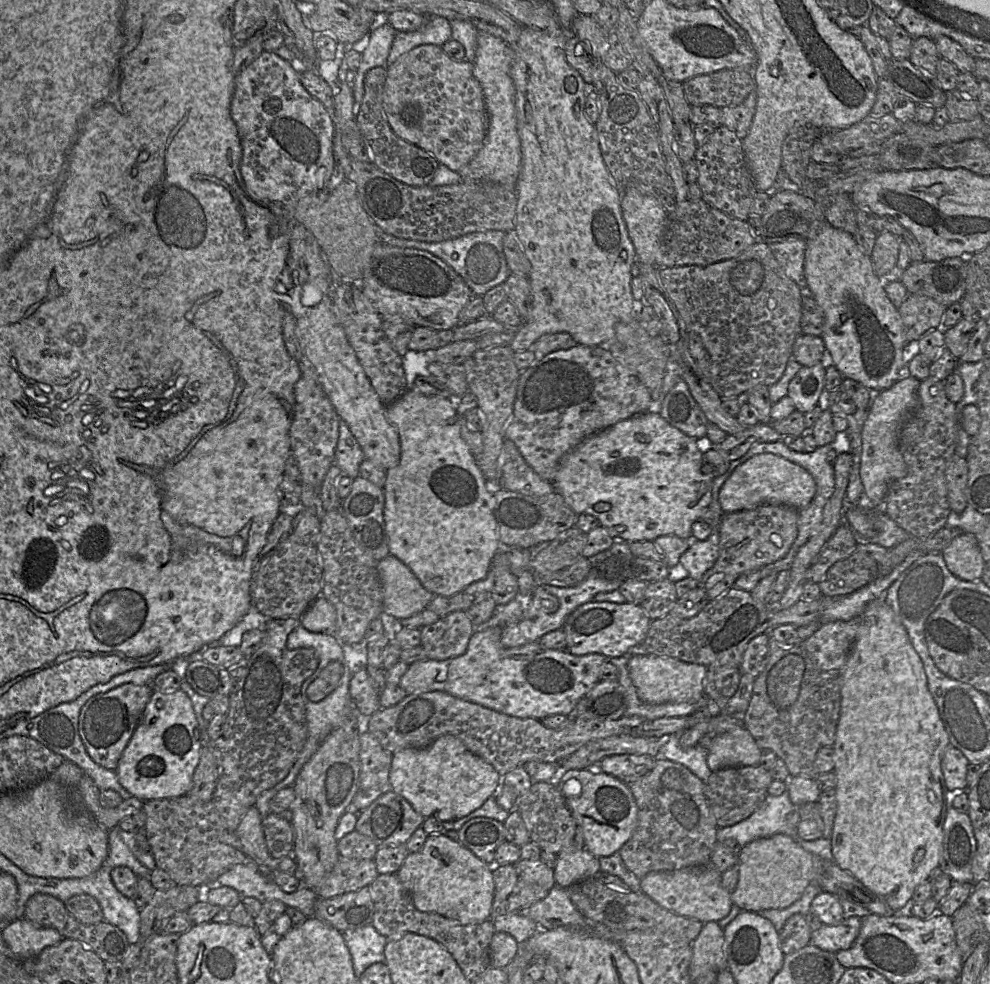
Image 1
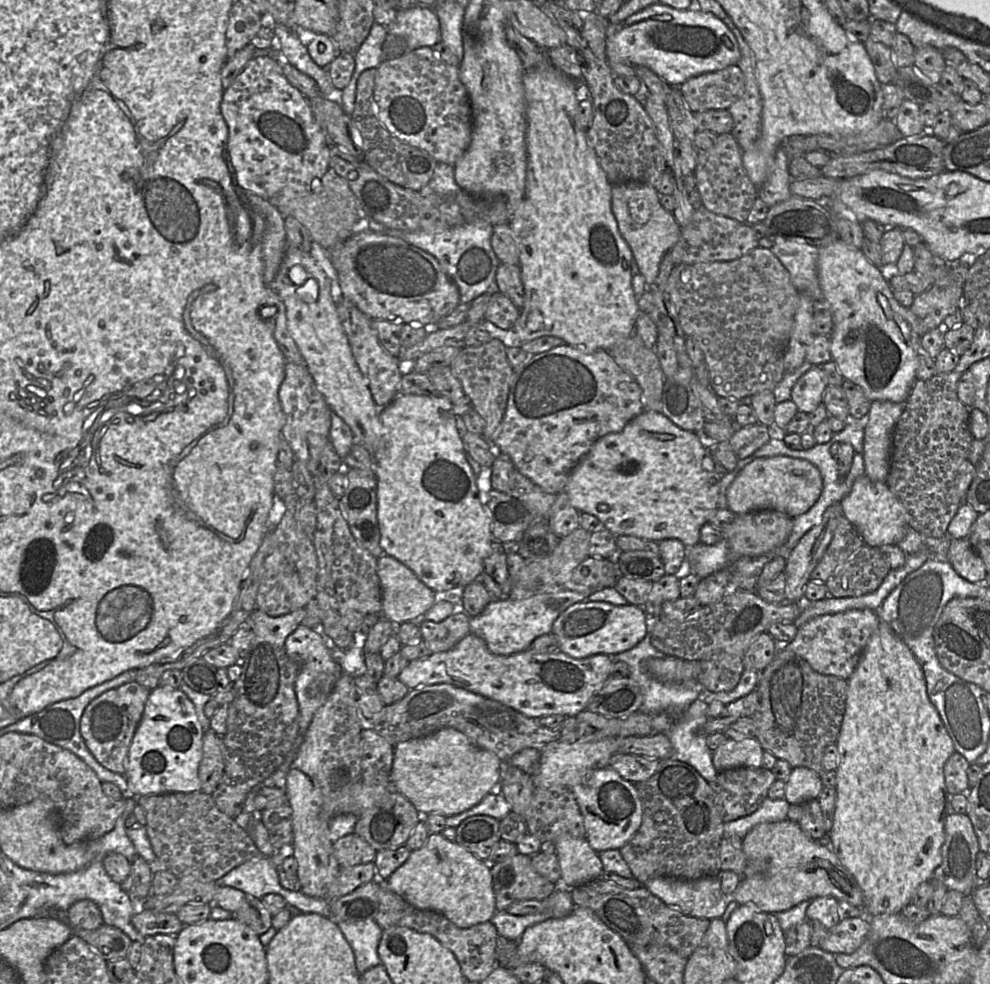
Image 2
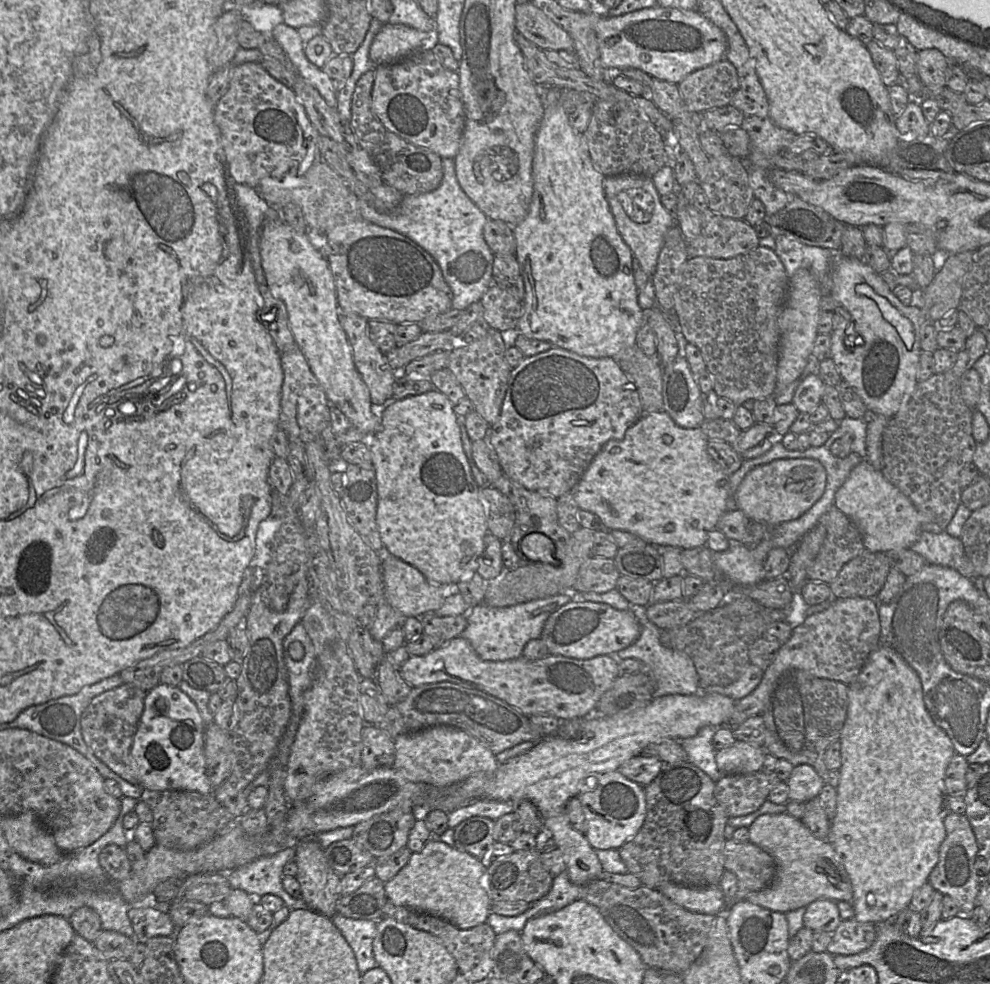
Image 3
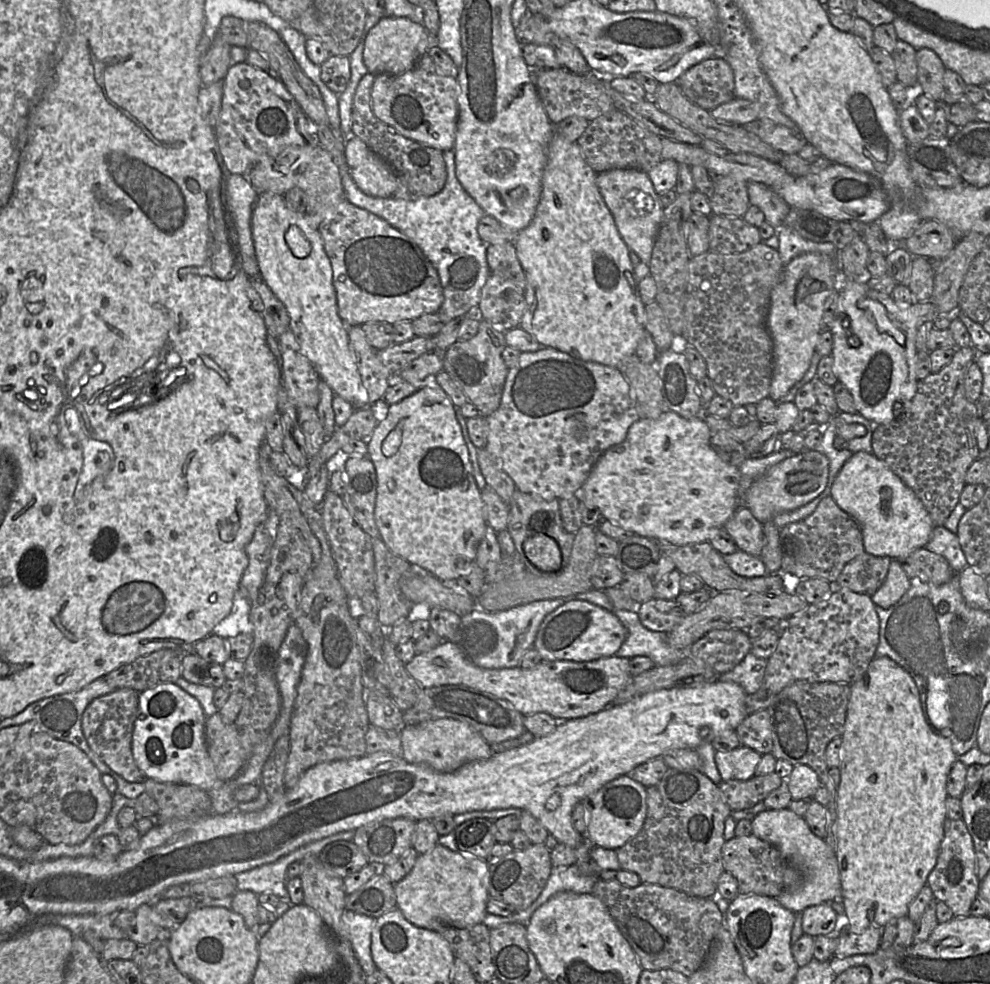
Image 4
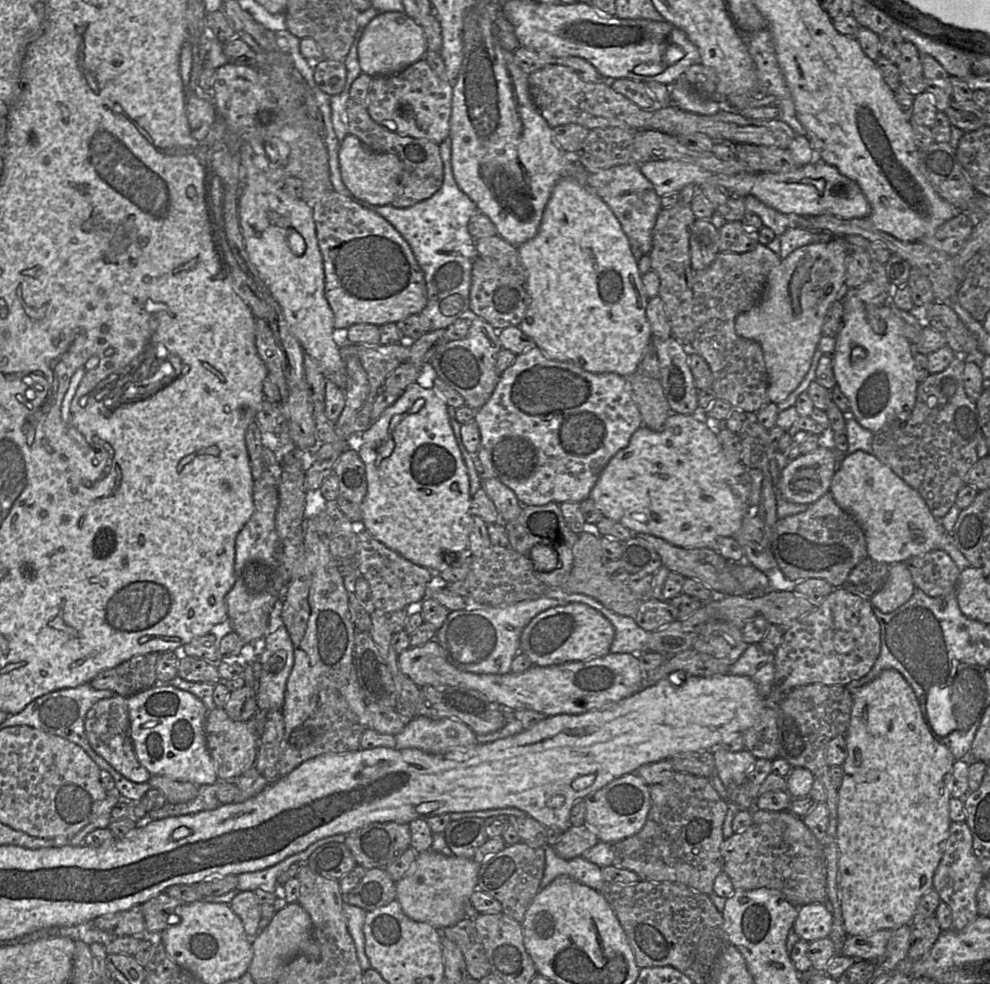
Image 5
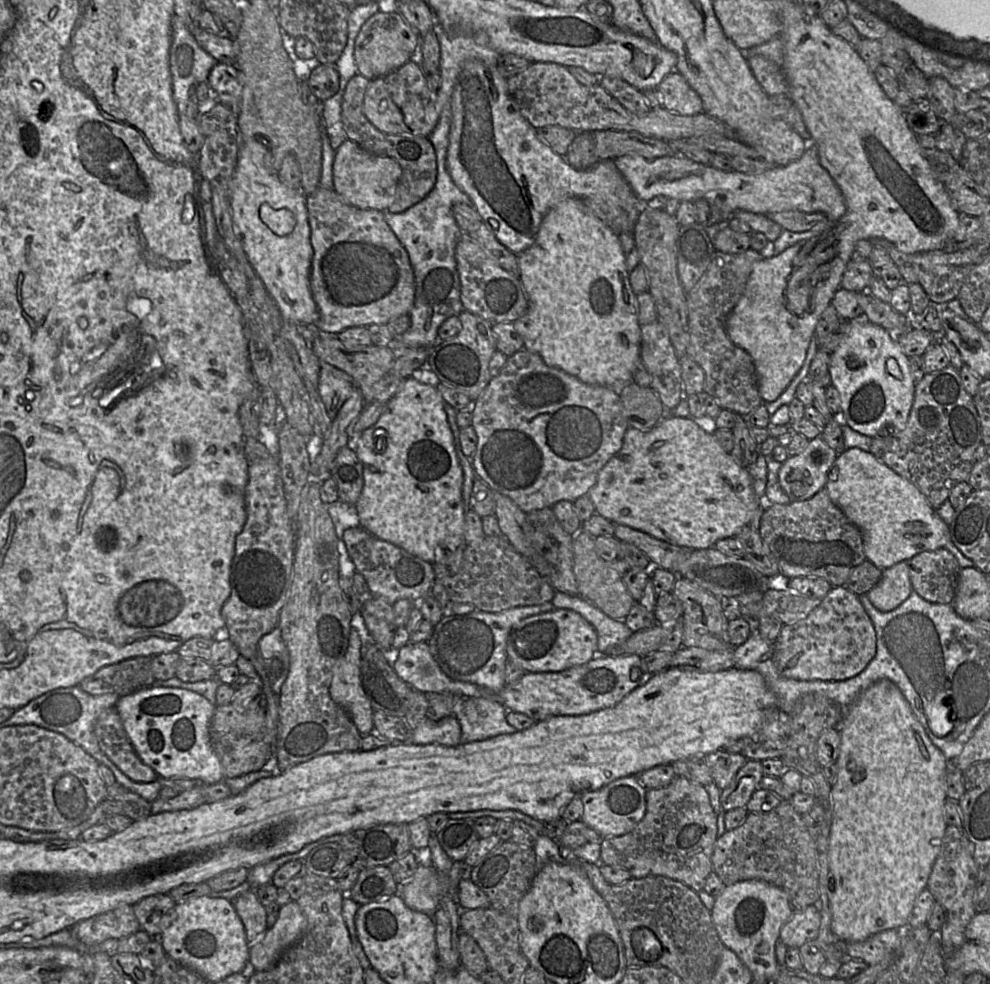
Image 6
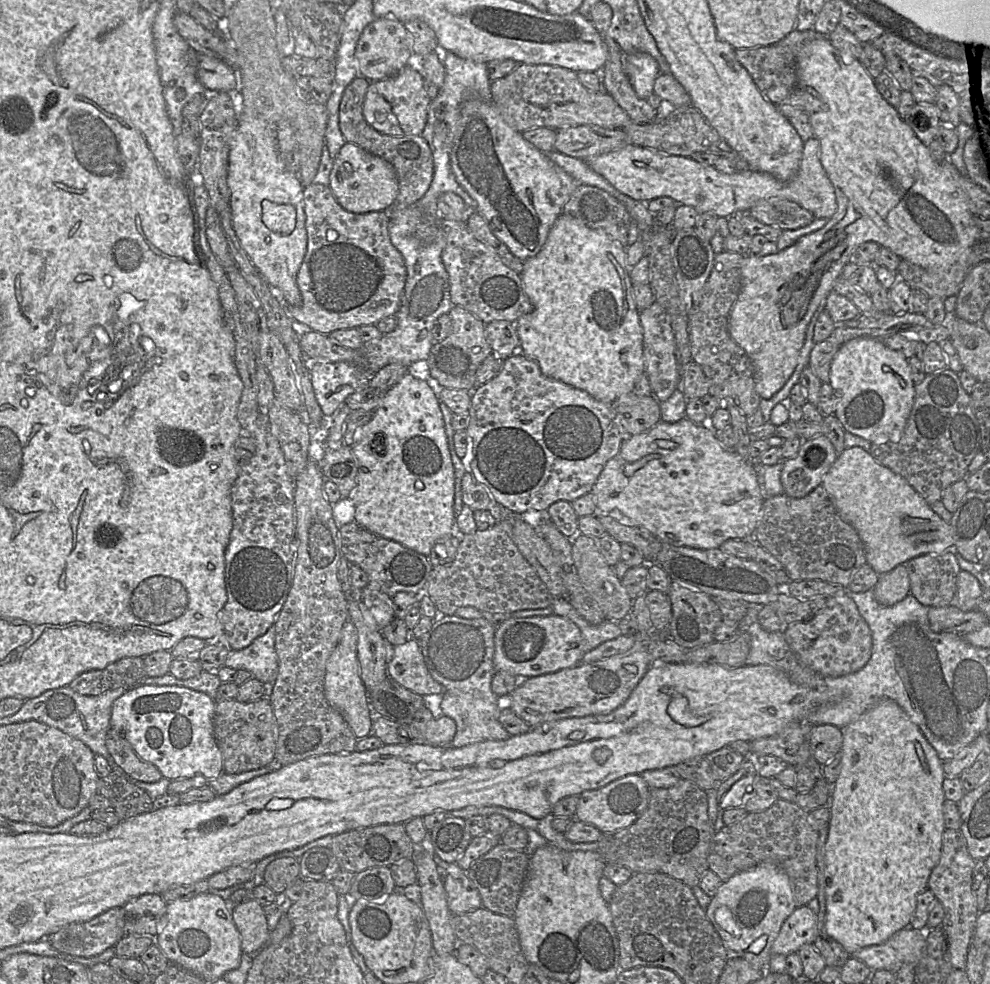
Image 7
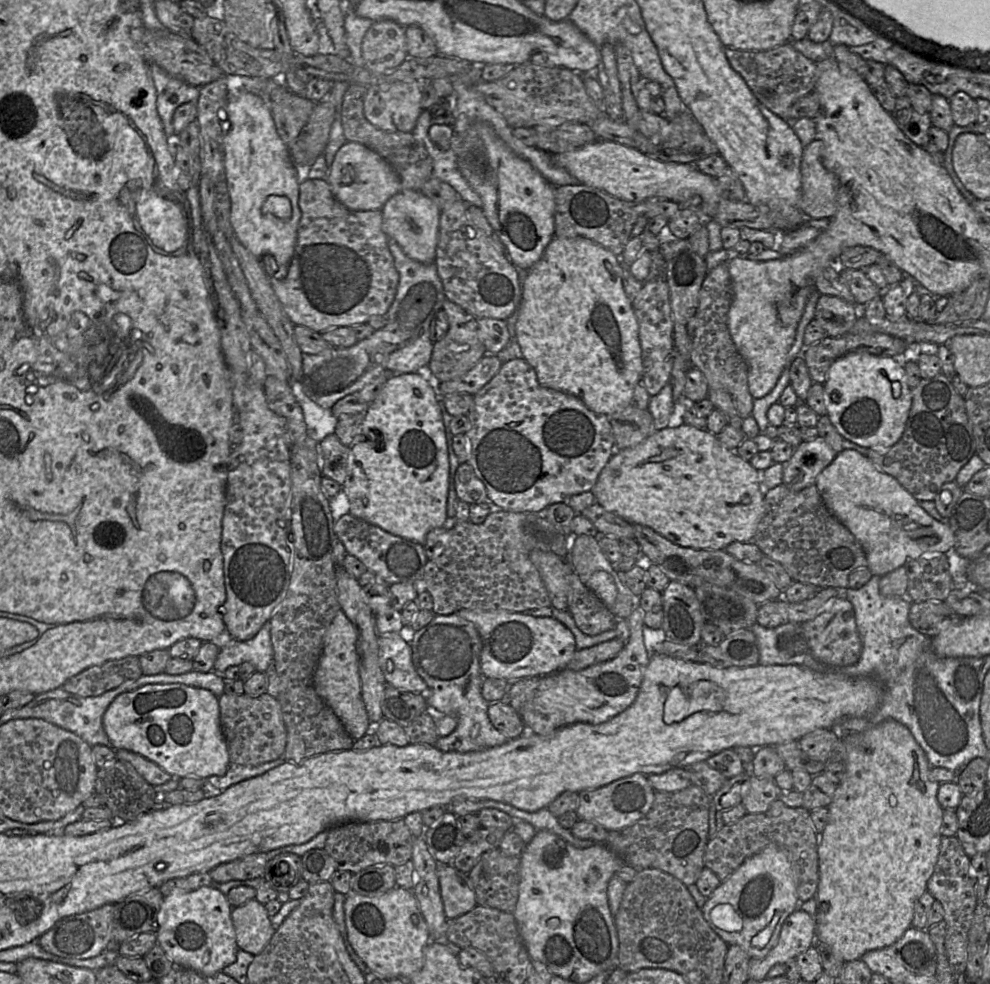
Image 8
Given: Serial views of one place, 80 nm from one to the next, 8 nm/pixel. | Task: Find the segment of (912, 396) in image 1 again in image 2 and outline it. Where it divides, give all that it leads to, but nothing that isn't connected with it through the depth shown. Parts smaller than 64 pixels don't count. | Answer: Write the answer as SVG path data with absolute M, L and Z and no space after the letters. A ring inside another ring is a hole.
M871 401L864 431L865 475L873 482L886 482L891 462L892 434L906 402Z

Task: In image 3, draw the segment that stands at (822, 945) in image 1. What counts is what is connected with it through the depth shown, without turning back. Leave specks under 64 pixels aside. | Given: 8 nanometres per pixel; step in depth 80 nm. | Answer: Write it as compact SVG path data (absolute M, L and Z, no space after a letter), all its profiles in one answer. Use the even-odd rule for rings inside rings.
M855 918L842 920L832 933L832 941L827 947L831 955L855 955L867 950L875 942L877 926L861 923Z

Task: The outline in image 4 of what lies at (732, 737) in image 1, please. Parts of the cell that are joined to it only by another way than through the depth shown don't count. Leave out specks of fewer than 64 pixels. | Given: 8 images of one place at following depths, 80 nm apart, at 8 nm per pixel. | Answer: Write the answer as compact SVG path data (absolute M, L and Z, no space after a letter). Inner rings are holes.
M741 745L731 751L715 753L715 763L723 781L746 781L755 776L762 755Z

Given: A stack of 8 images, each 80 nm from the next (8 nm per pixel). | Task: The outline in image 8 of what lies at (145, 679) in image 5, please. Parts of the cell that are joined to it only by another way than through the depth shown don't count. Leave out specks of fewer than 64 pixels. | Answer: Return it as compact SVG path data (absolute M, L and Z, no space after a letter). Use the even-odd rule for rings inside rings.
M127 656L89 667L67 679L61 688L82 697L99 696L141 675L138 656Z

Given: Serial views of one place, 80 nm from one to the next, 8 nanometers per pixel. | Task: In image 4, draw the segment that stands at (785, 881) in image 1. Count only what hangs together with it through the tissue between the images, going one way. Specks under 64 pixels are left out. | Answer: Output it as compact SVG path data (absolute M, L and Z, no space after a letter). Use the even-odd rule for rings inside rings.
M787 809L759 812L751 821L754 836L777 848L791 865L803 874L802 884L793 891L783 892L776 899L786 909L801 913L810 906L841 901L841 880L835 852L824 839L817 837L803 817Z

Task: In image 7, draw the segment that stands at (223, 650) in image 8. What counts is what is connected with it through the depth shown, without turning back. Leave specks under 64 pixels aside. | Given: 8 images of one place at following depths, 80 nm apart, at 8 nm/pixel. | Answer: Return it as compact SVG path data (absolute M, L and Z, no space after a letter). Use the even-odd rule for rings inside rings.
M275 628L257 637L249 646L241 650L229 651L224 666L236 670L244 669L264 685L264 697L270 698L273 684L278 675L279 662L275 650Z

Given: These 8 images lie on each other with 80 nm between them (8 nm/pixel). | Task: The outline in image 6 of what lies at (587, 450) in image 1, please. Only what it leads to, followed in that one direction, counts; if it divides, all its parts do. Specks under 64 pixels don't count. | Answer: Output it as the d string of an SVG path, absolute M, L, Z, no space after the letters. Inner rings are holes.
M667 412L657 425L648 431L628 428L621 449L601 469L596 484L587 495L592 500L596 513L615 525L625 525L643 531L671 545L690 549L714 547L718 540L735 537L744 526L755 522L757 525L757 518L759 518L764 506L764 500L759 499L755 494L753 480L748 470L740 466L731 453L723 449L714 434L709 434L700 428L693 420L693 417L676 417Z

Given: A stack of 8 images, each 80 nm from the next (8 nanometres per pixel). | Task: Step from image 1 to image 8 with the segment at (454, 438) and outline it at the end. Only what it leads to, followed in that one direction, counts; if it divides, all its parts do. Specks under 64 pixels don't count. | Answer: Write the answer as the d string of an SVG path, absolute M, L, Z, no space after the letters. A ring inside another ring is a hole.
M416 373L391 375L382 387L380 393L369 404L365 412L364 420L357 429L357 435L353 440L353 445L348 447L350 448L348 475L345 483L342 485L342 490L349 498L350 514L352 516L378 526L390 534L423 546L426 542L426 536L431 530L445 526L447 522L447 499L449 491L449 454L439 401L434 389L429 385L427 380Z

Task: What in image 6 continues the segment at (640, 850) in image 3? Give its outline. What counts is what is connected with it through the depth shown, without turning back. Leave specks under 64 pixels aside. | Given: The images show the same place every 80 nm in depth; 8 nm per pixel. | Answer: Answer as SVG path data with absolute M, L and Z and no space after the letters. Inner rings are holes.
M676 776L665 787L647 790L645 815L632 831L602 839L601 860L604 865L628 870L632 878L665 876L684 883L696 893L700 892L713 871L717 819L705 787Z

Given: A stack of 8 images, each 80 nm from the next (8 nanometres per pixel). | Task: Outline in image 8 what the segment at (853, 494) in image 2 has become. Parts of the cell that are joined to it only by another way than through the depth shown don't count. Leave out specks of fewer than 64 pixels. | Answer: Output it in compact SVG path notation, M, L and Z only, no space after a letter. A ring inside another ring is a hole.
M843 449L824 468L816 479L825 504L832 514L842 522L863 547L873 575L885 576L889 572L921 556L945 553L955 545L954 533L948 524L931 517L919 502L891 475L883 472L867 456L854 449Z

